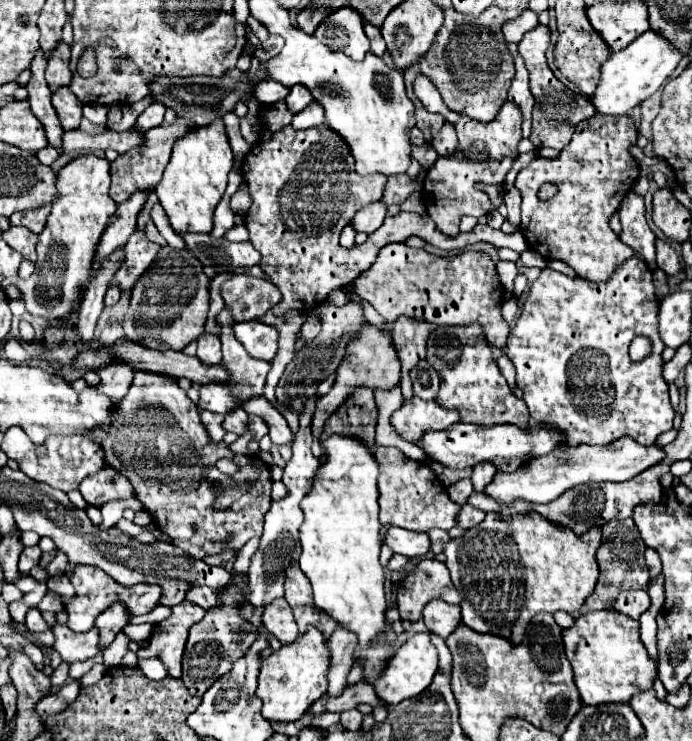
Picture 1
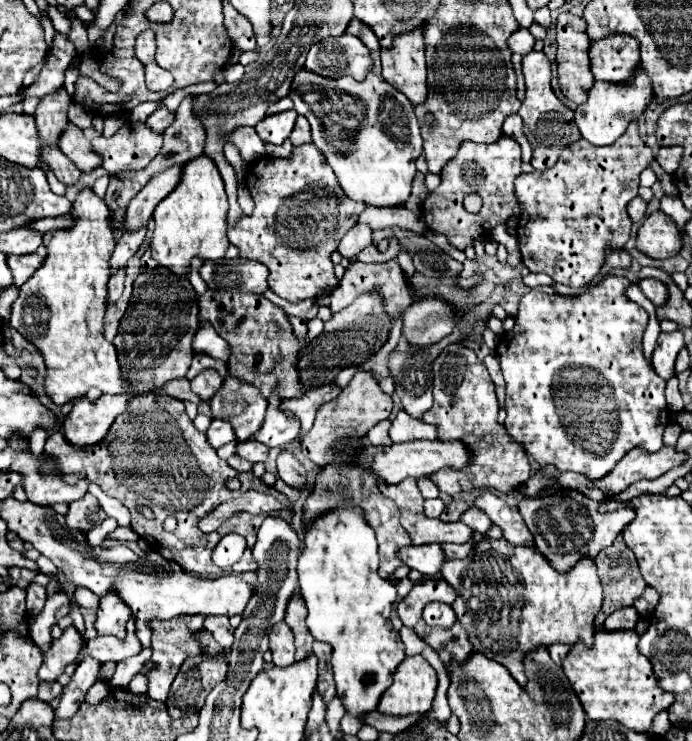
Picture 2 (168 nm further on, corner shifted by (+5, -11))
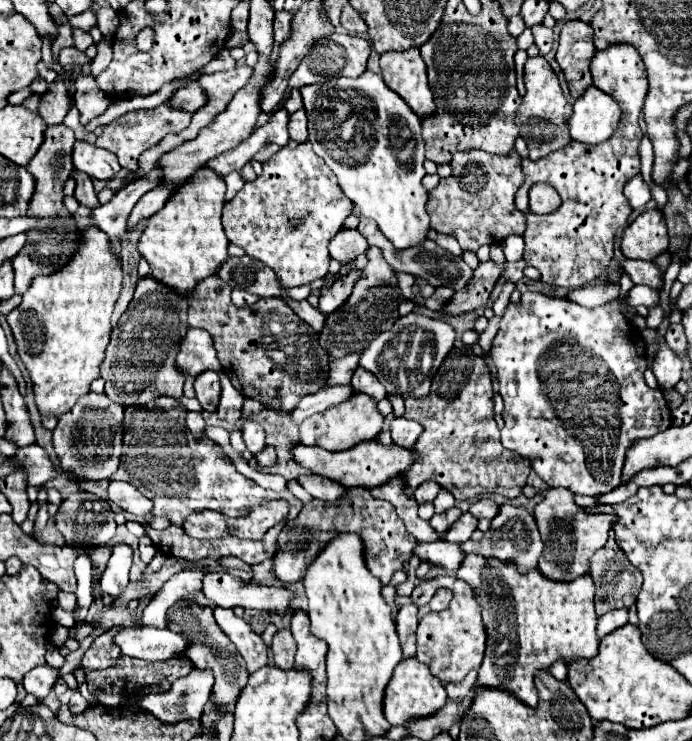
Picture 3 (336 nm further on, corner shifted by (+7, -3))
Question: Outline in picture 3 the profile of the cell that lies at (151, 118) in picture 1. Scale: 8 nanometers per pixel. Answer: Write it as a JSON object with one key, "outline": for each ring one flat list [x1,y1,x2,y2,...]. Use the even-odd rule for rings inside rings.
{"outline":[[195,82,185,86,185,88,179,88,169,100,171,100,171,104,175,104,175,108,183,108,185,112,195,112,207,102,205,92]]}

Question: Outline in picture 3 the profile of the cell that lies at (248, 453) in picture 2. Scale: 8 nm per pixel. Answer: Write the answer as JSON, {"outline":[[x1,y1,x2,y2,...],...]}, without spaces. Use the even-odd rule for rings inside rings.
{"outline":[[267,444,263,448,263,452,259,452,259,456,255,456,255,460,259,462,259,466,271,466,271,464,275,464,275,448]]}

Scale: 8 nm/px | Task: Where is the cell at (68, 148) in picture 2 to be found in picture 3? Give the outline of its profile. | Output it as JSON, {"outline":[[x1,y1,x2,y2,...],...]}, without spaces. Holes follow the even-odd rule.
{"outline":[[85,140,75,142,73,164,77,170,87,172,89,176,99,180,113,178,113,174,119,170,119,162,113,152,97,148,95,144,87,144]]}

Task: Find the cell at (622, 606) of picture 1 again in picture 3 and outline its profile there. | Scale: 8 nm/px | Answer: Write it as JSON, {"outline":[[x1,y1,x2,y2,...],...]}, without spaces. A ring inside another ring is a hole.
{"outline":[[619,608,619,610,611,610,607,614,603,614,597,622,597,636,603,638,605,634,613,632,615,628,627,624,627,608]]}

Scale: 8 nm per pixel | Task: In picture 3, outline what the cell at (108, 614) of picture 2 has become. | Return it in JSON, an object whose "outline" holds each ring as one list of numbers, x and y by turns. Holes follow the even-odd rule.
{"outline":[[115,544,113,554,107,562,107,568,101,574,99,590,101,594,109,594,113,598,119,598,129,584,129,568,131,568,133,550,127,544]]}

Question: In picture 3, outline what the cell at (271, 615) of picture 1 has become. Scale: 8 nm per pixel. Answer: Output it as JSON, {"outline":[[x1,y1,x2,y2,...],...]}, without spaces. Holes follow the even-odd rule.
{"outline":[[281,628,275,632,273,636,273,644,271,644,271,652,273,652,273,660,275,666,289,670,293,666,293,656,295,656,295,640,291,636,289,628]]}

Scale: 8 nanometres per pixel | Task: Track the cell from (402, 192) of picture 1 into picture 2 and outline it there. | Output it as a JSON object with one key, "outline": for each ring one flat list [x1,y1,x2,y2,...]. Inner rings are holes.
{"outline":[[367,206,361,212,359,222,371,226,373,230,387,228,387,226,401,226,401,228,413,230,417,234,423,234,427,230,425,222,419,220,419,214,407,210,405,206,401,206,401,208,373,208,373,206]]}

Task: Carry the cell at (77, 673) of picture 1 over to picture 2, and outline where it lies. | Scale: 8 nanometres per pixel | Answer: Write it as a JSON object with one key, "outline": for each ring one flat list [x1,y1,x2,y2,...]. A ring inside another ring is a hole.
{"outline":[[55,681,53,683,41,682,38,688,37,698,50,703,53,699,60,696,63,692,63,686]]}

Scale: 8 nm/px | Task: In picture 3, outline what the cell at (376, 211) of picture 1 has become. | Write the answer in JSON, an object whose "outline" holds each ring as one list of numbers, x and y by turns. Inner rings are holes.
{"outline":[[357,228,339,230,339,234,329,244,331,258,337,258,341,264,345,264,349,260,355,260,367,248,369,248,369,244,367,244,367,240,363,240,363,236]]}

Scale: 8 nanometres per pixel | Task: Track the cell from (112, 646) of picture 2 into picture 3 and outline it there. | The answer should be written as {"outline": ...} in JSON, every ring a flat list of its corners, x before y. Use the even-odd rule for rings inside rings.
{"outline":[[121,628,115,634,115,644,119,644,121,652,127,656,143,658,143,660,167,660,173,658,175,652,183,652,187,648,187,642,171,632,169,628]]}

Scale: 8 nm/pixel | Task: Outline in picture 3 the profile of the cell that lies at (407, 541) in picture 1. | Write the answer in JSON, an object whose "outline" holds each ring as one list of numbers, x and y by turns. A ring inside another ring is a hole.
{"outline":[[447,540,417,542,413,554,419,556,419,560,429,562,431,566,445,568,445,570,457,570,463,562,463,556,465,556,465,552,461,550,459,544,451,544]]}

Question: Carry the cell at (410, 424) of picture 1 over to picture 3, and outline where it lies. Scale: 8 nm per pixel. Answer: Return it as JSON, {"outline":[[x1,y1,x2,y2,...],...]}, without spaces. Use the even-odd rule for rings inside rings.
{"outline":[[397,416,391,420,391,436,393,436,393,442,399,446,411,448,417,442,421,432,423,432,423,426,419,426,413,420,407,420,405,416]]}

